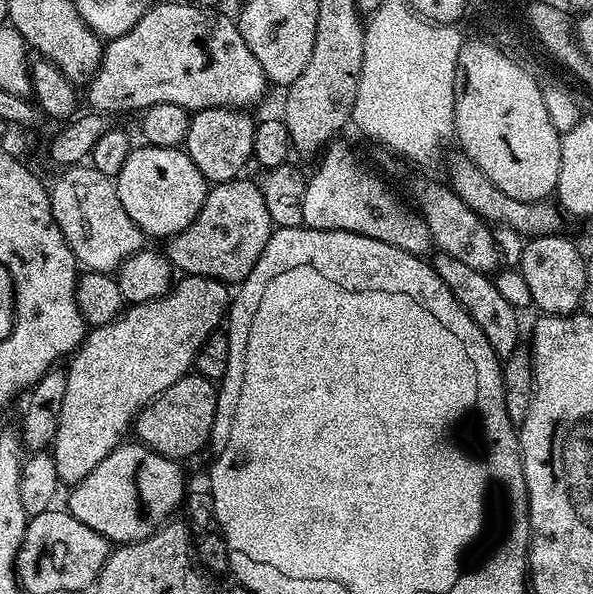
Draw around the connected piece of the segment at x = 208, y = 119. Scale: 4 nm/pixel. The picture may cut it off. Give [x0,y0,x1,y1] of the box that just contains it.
[183,107,257,185]

